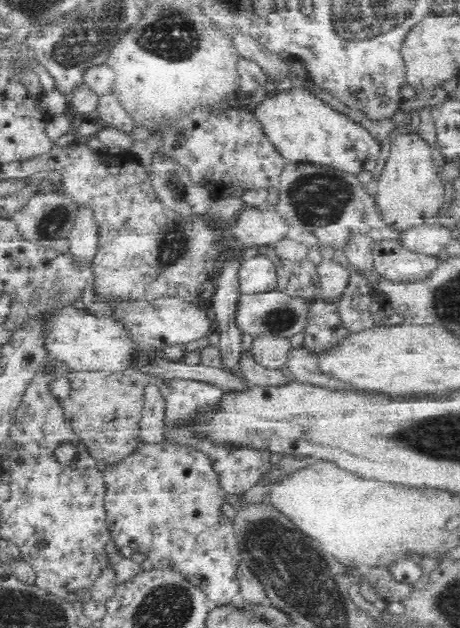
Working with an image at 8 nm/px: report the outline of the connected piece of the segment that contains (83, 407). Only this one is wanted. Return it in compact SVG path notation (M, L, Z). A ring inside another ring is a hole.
M133 369L126 373L107 371L64 371L71 382L69 393L60 399L64 418L81 441L81 448L93 459L113 465L129 457L141 443L140 419L144 408L144 391L156 377L143 370Z

